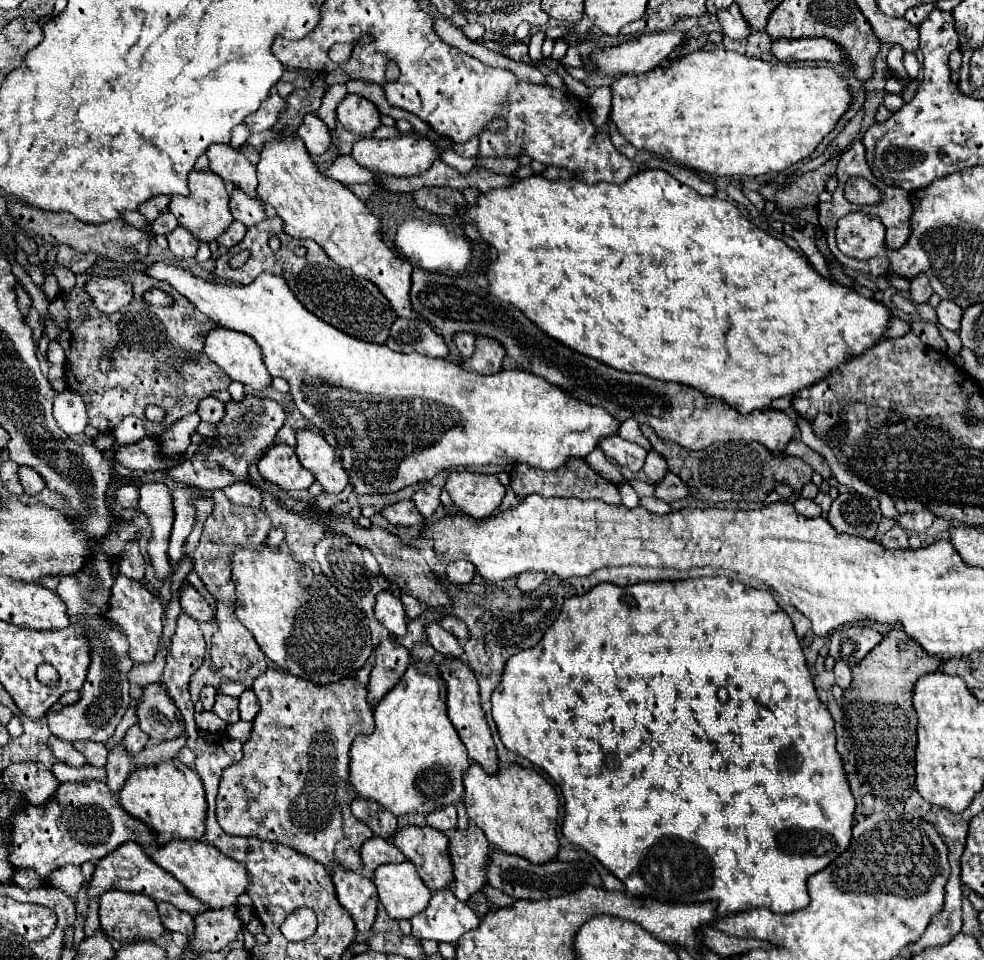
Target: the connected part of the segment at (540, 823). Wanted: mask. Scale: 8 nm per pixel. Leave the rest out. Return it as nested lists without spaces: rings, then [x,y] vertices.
[[[474,763],[464,775],[464,789],[464,805],[470,821],[484,831],[494,847],[540,865],[556,859],[560,849],[556,835],[560,801],[556,789],[538,771],[510,765],[500,767],[496,775],[488,775]]]

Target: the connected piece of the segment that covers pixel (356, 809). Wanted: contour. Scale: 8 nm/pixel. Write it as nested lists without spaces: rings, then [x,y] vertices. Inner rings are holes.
[[[356,797],[352,801],[352,813],[356,819],[364,821],[374,835],[378,837],[392,837],[396,833],[396,817],[392,817],[392,813],[388,813],[388,809],[380,809],[380,805],[376,805],[376,801],[364,801],[362,797]]]

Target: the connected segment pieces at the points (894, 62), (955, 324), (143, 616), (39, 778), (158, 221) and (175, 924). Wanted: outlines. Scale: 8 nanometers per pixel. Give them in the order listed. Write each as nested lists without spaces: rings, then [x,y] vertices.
[[[900,45],[892,47],[890,53],[888,53],[888,67],[890,67],[890,69],[896,69],[902,77],[908,77],[906,69],[902,67],[902,55],[904,55],[904,49],[900,49]]]
[[[942,301],[936,307],[936,315],[938,315],[938,323],[944,325],[950,331],[958,331],[960,329],[960,319],[962,319],[962,309],[952,303],[952,301]]]
[[[118,575],[112,585],[112,597],[108,601],[108,611],[104,613],[104,619],[110,621],[110,625],[114,625],[126,635],[130,645],[128,657],[134,663],[152,661],[162,635],[162,603],[156,599],[154,593],[150,593],[142,583],[132,581],[124,575]]]
[[[36,761],[8,765],[2,771],[2,779],[6,789],[28,797],[32,805],[44,805],[58,789],[58,779],[52,775],[52,771]]]
[[[164,209],[164,213],[160,213],[160,217],[156,217],[152,223],[150,223],[150,229],[156,233],[156,235],[166,235],[166,233],[172,233],[172,229],[178,227],[178,221],[176,217]]]
[[[158,901],[156,905],[158,905],[160,919],[162,919],[162,923],[166,925],[168,931],[180,931],[180,933],[186,933],[186,935],[192,933],[192,929],[194,929],[194,917],[190,913],[178,911],[170,903],[160,903]]]

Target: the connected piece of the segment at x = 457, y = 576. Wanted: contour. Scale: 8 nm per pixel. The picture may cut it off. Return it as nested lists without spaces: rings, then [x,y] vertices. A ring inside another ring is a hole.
[[[448,563],[446,565],[446,577],[448,581],[452,581],[452,585],[466,585],[472,581],[476,569],[472,567],[472,563]]]

